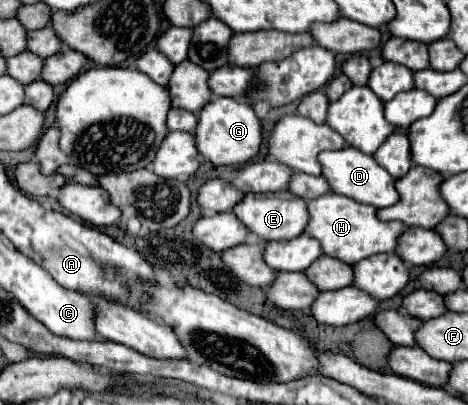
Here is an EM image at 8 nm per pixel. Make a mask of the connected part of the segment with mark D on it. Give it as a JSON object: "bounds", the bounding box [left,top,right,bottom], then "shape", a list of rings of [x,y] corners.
{"bounds":[319,147,399,209],"shape":[[[345,147],[339,151],[323,151],[319,155],[319,161],[323,165],[323,177],[329,181],[331,189],[339,195],[351,197],[359,203],[369,203],[375,205],[377,209],[383,207],[391,207],[399,201],[399,193],[395,189],[395,177],[387,173],[387,169],[383,169],[373,155],[367,155],[355,147]]]}

